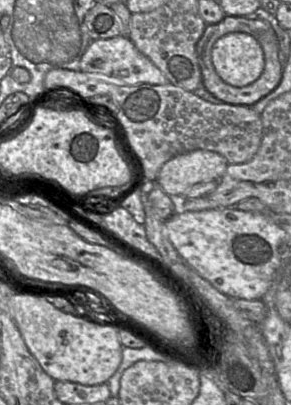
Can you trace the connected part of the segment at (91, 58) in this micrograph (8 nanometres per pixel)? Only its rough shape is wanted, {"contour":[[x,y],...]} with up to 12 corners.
{"contour":[[127,36],[92,41],[79,70],[119,86],[169,84]]}

